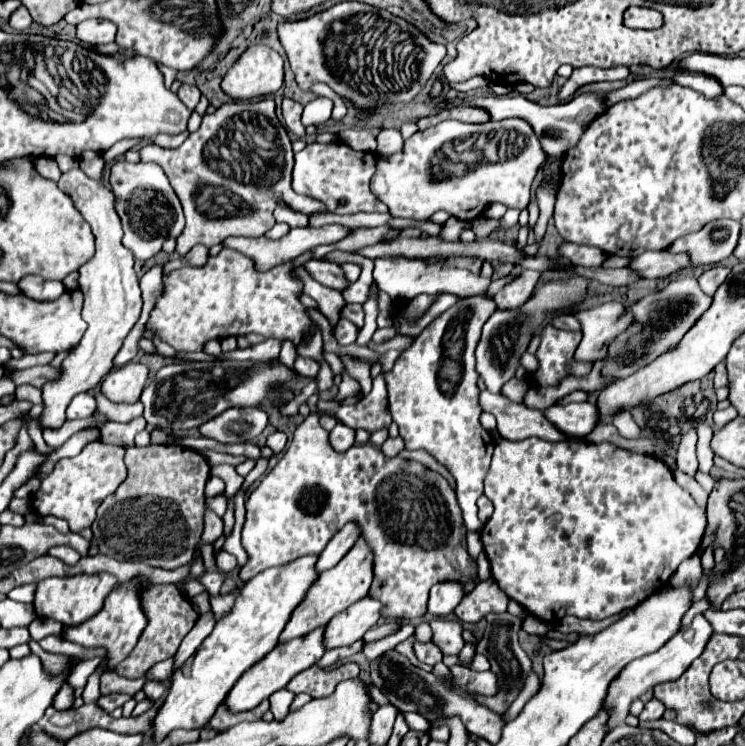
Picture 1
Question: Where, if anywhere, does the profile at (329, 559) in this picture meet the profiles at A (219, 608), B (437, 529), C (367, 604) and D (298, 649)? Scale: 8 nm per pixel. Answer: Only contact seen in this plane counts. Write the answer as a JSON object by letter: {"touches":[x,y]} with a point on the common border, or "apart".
{"A":"apart","B":{"touches":[339,530]},"C":"apart","D":"apart"}

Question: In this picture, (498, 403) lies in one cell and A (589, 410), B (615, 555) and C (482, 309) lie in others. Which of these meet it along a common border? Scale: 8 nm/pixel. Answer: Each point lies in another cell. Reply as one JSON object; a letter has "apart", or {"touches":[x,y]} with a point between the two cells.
{"A":{"touches":[556,426]},"B":{"touches":[534,436]},"C":{"touches":[478,403]}}

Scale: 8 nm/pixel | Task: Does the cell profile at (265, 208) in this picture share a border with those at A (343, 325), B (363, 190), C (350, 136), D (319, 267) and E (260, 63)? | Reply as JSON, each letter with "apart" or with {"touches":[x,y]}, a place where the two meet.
{"A":"apart","B":{"touches":[312,198]},"C":"apart","D":"apart","E":{"touches":[251,99]}}

